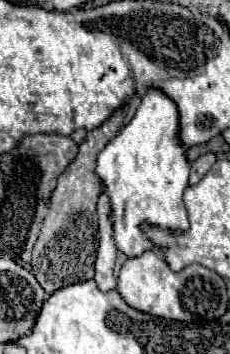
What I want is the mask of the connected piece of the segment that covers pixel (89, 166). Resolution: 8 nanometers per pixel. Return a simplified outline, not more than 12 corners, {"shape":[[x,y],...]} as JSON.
{"shape":[[125,105],[87,131],[33,247],[47,293],[93,279],[99,151]]}

